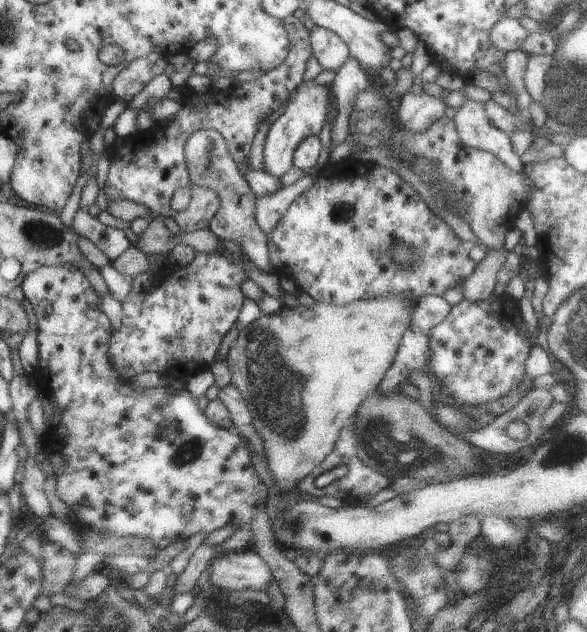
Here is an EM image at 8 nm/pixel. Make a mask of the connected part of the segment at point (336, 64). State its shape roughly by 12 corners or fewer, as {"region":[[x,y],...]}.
{"region":[[316,27],[309,34],[322,70],[338,72],[351,57],[335,32]]}

